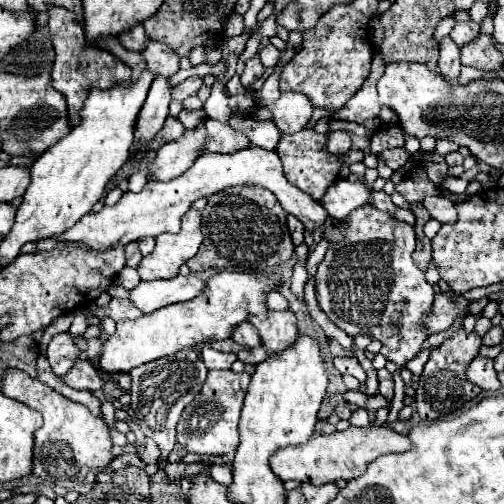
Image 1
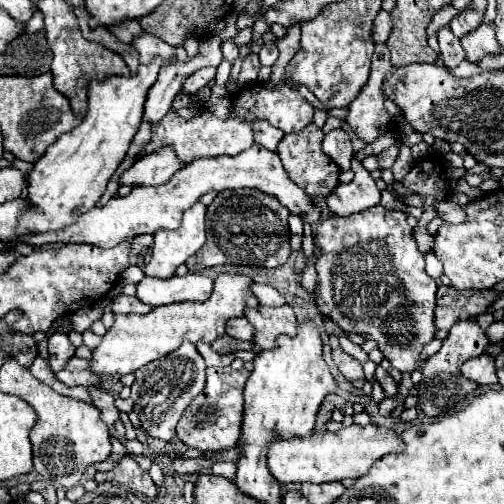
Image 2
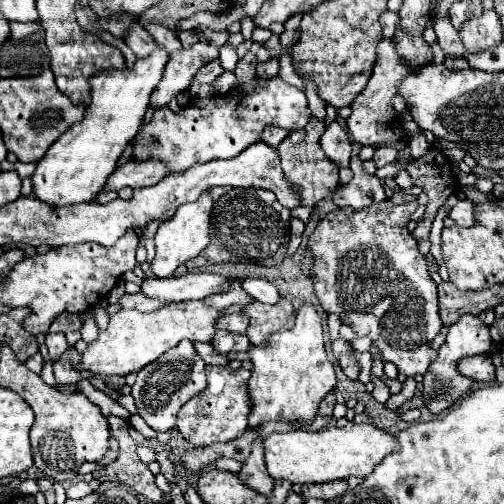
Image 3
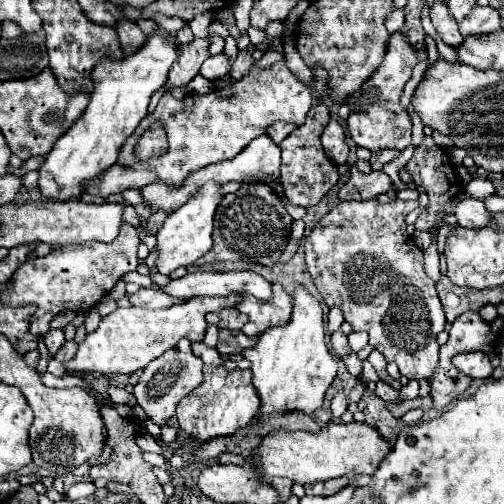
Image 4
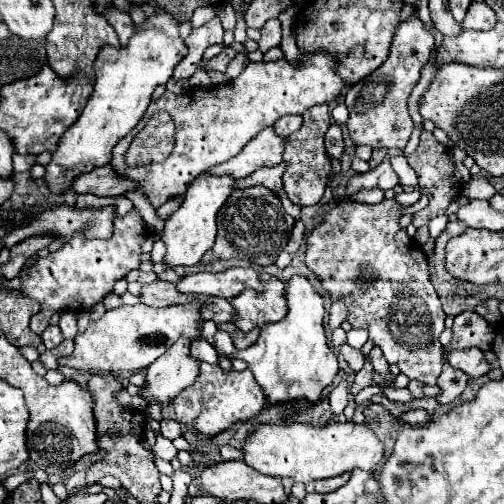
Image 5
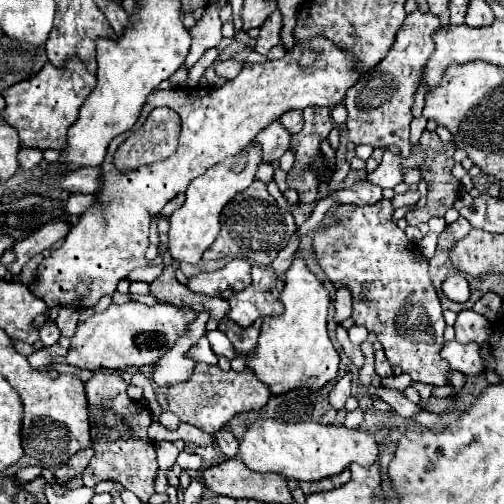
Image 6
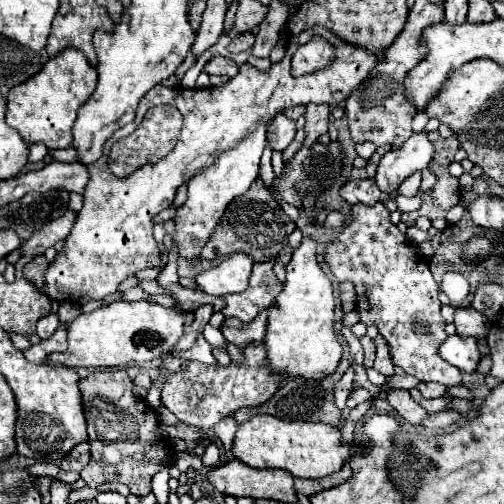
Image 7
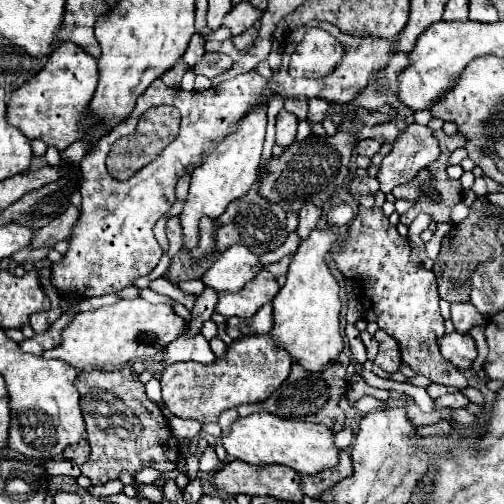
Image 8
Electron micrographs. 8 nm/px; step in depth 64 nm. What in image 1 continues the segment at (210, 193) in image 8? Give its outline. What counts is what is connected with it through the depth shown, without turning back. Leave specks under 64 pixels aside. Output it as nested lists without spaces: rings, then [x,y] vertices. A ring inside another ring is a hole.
[[[188,210],[182,216],[182,228],[178,234],[160,234],[156,238],[156,248],[144,256],[138,264],[140,280],[156,278],[176,278],[180,266],[196,256],[202,244],[200,230],[200,212]]]

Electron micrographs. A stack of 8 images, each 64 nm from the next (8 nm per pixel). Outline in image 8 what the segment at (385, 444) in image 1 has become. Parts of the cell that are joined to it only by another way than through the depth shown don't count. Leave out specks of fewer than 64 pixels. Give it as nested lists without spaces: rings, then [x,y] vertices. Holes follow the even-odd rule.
[[[256,412],[246,418],[238,418],[232,424],[228,436],[224,436],[226,452],[254,466],[282,464],[298,474],[318,474],[328,468],[336,468],[338,464],[338,448],[334,446],[334,434],[324,424],[300,422],[300,420],[284,420],[268,412]]]

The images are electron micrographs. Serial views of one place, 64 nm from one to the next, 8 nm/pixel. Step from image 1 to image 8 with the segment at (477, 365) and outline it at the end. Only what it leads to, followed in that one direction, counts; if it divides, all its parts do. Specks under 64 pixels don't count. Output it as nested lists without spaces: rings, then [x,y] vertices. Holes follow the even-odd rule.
[[[452,332],[438,340],[440,354],[450,360],[458,370],[472,368],[472,362],[476,360],[476,344],[470,334]]]

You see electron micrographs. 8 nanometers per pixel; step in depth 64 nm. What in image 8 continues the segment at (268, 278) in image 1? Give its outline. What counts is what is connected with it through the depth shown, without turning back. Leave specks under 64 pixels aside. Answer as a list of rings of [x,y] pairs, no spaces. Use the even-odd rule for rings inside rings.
[[[142,298],[120,300],[92,312],[80,312],[62,332],[62,344],[44,352],[44,358],[64,360],[76,370],[126,366],[138,358],[152,358],[158,350],[176,340],[186,328],[186,320],[174,314],[168,304],[150,304]]]

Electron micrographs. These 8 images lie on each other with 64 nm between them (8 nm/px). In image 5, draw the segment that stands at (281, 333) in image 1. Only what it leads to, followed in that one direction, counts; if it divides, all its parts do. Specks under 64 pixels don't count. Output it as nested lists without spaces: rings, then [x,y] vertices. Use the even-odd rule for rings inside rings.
[[[260,272],[260,280],[264,284],[264,292],[254,292],[254,290],[244,290],[236,298],[230,300],[230,304],[236,308],[236,326],[242,332],[250,332],[252,328],[260,328],[270,322],[278,322],[286,316],[286,300],[284,300],[284,284]]]

